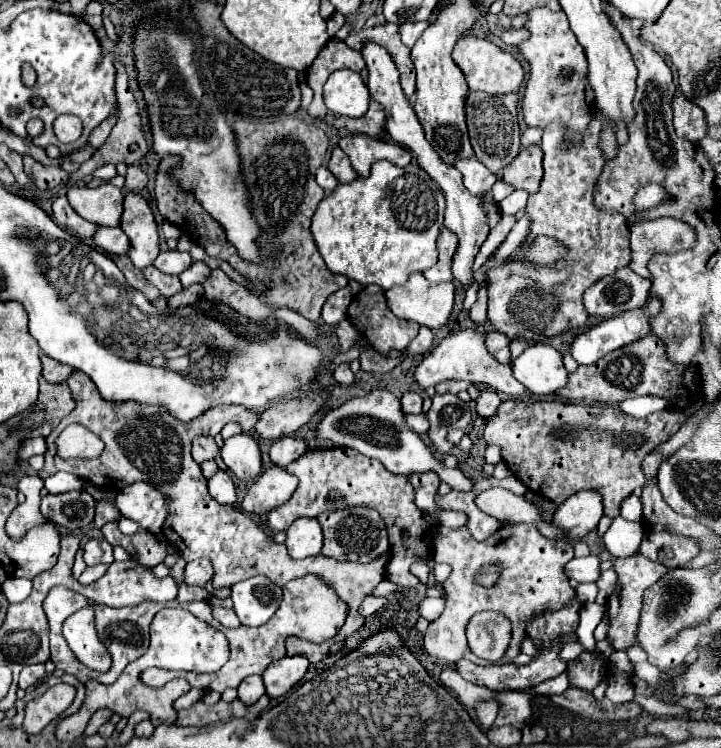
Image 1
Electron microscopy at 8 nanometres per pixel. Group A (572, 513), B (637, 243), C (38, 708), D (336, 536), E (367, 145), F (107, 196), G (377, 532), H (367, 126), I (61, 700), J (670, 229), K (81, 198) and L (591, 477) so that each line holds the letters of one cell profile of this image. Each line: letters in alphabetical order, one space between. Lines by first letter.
A
B J
C I
D G
E
F K
H
L

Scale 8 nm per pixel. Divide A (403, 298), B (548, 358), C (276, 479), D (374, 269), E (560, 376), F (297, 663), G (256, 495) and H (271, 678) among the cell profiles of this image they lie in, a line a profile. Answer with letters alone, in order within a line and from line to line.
A
B E
C G
D
F H

